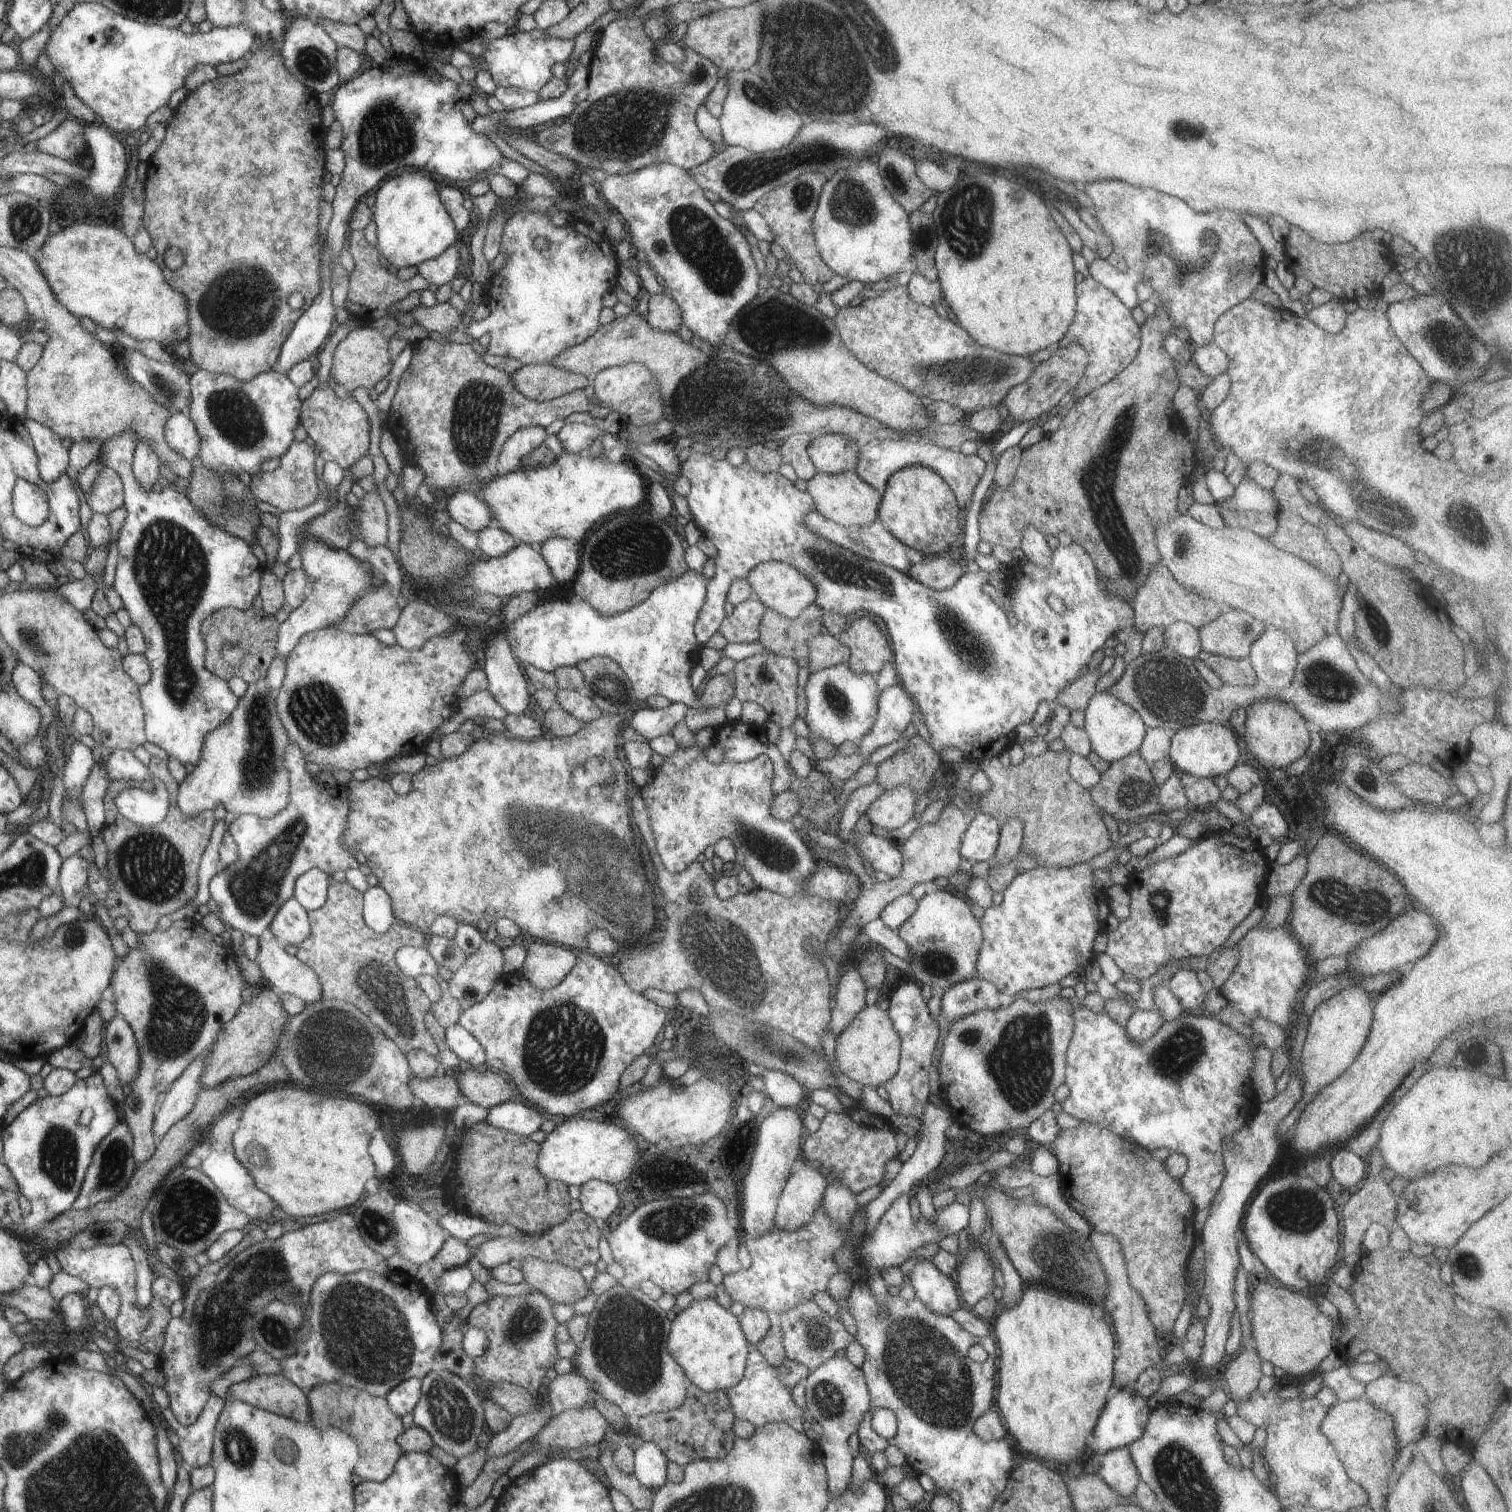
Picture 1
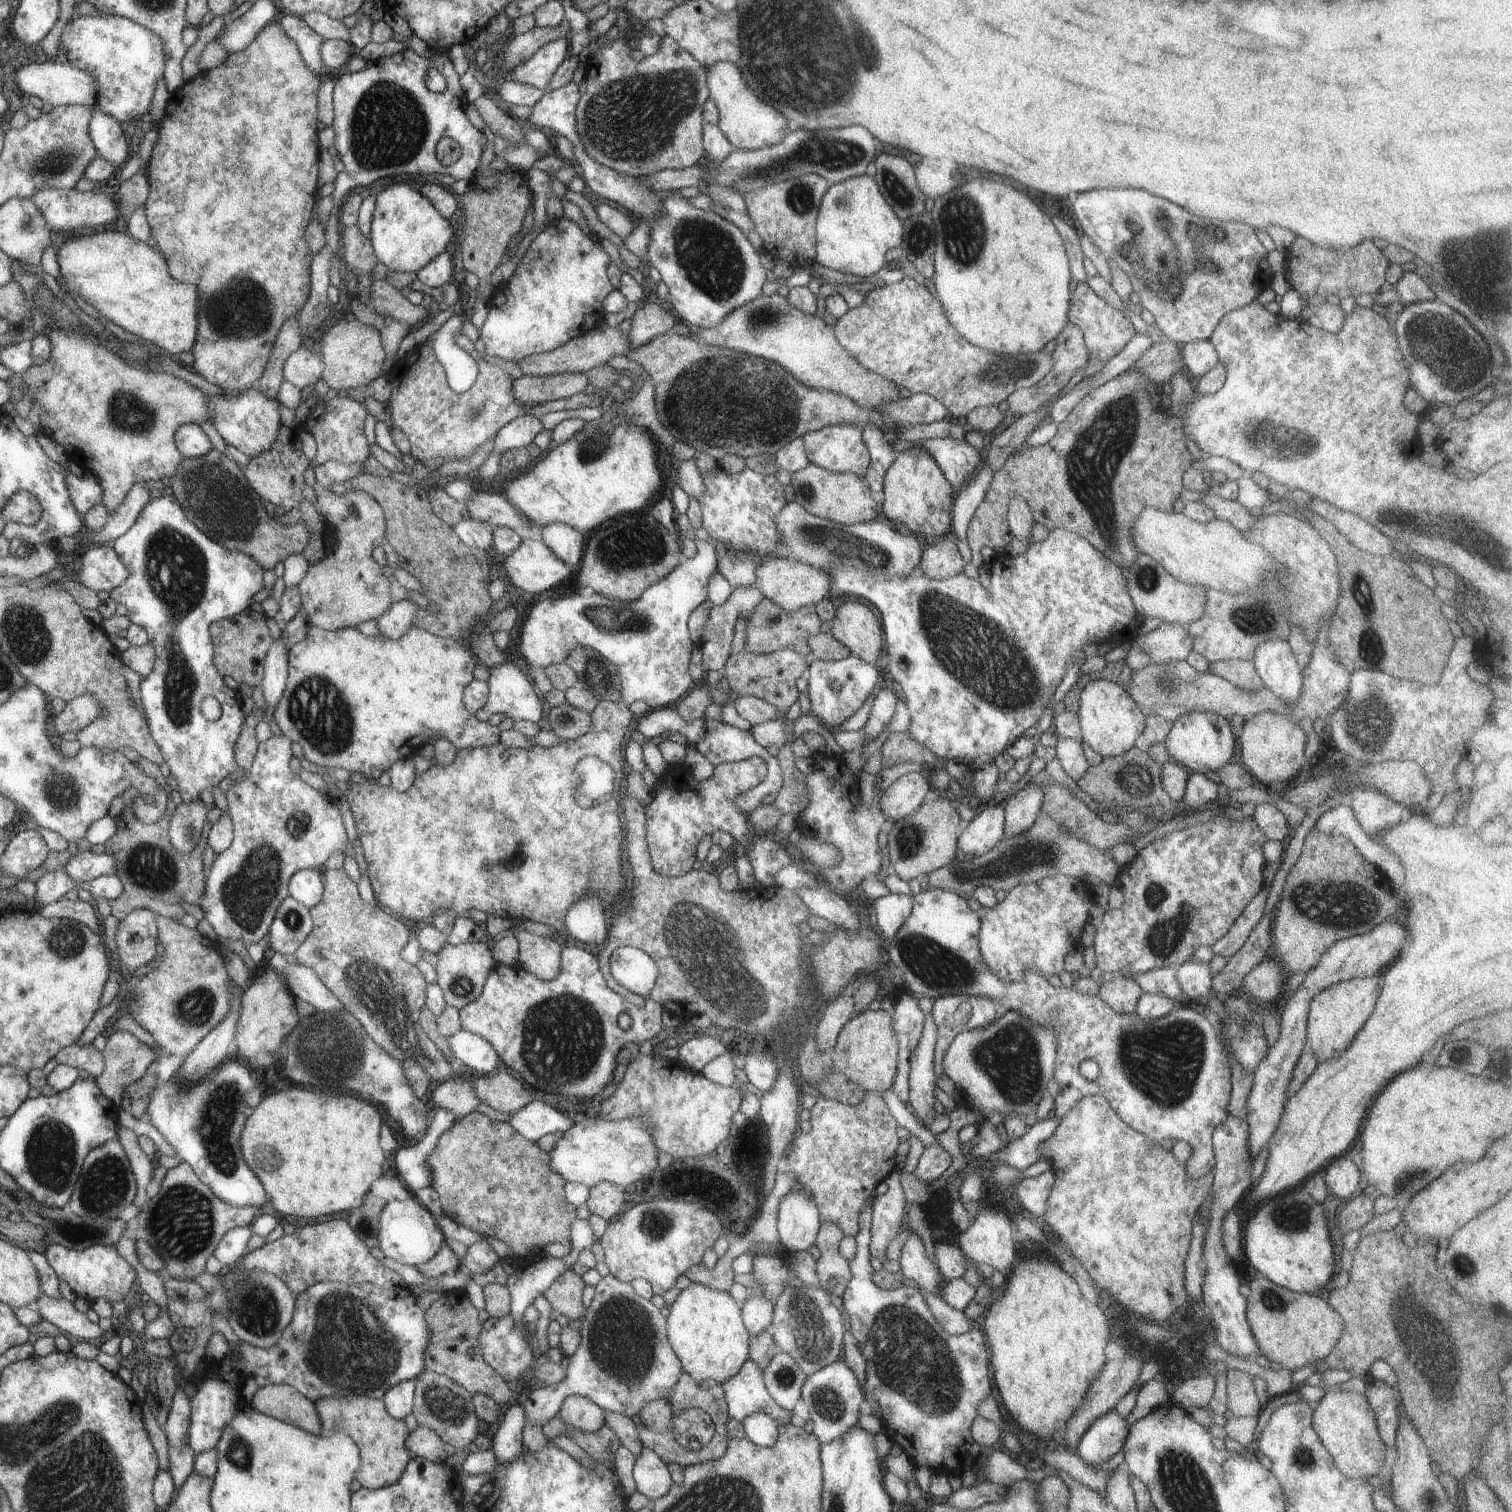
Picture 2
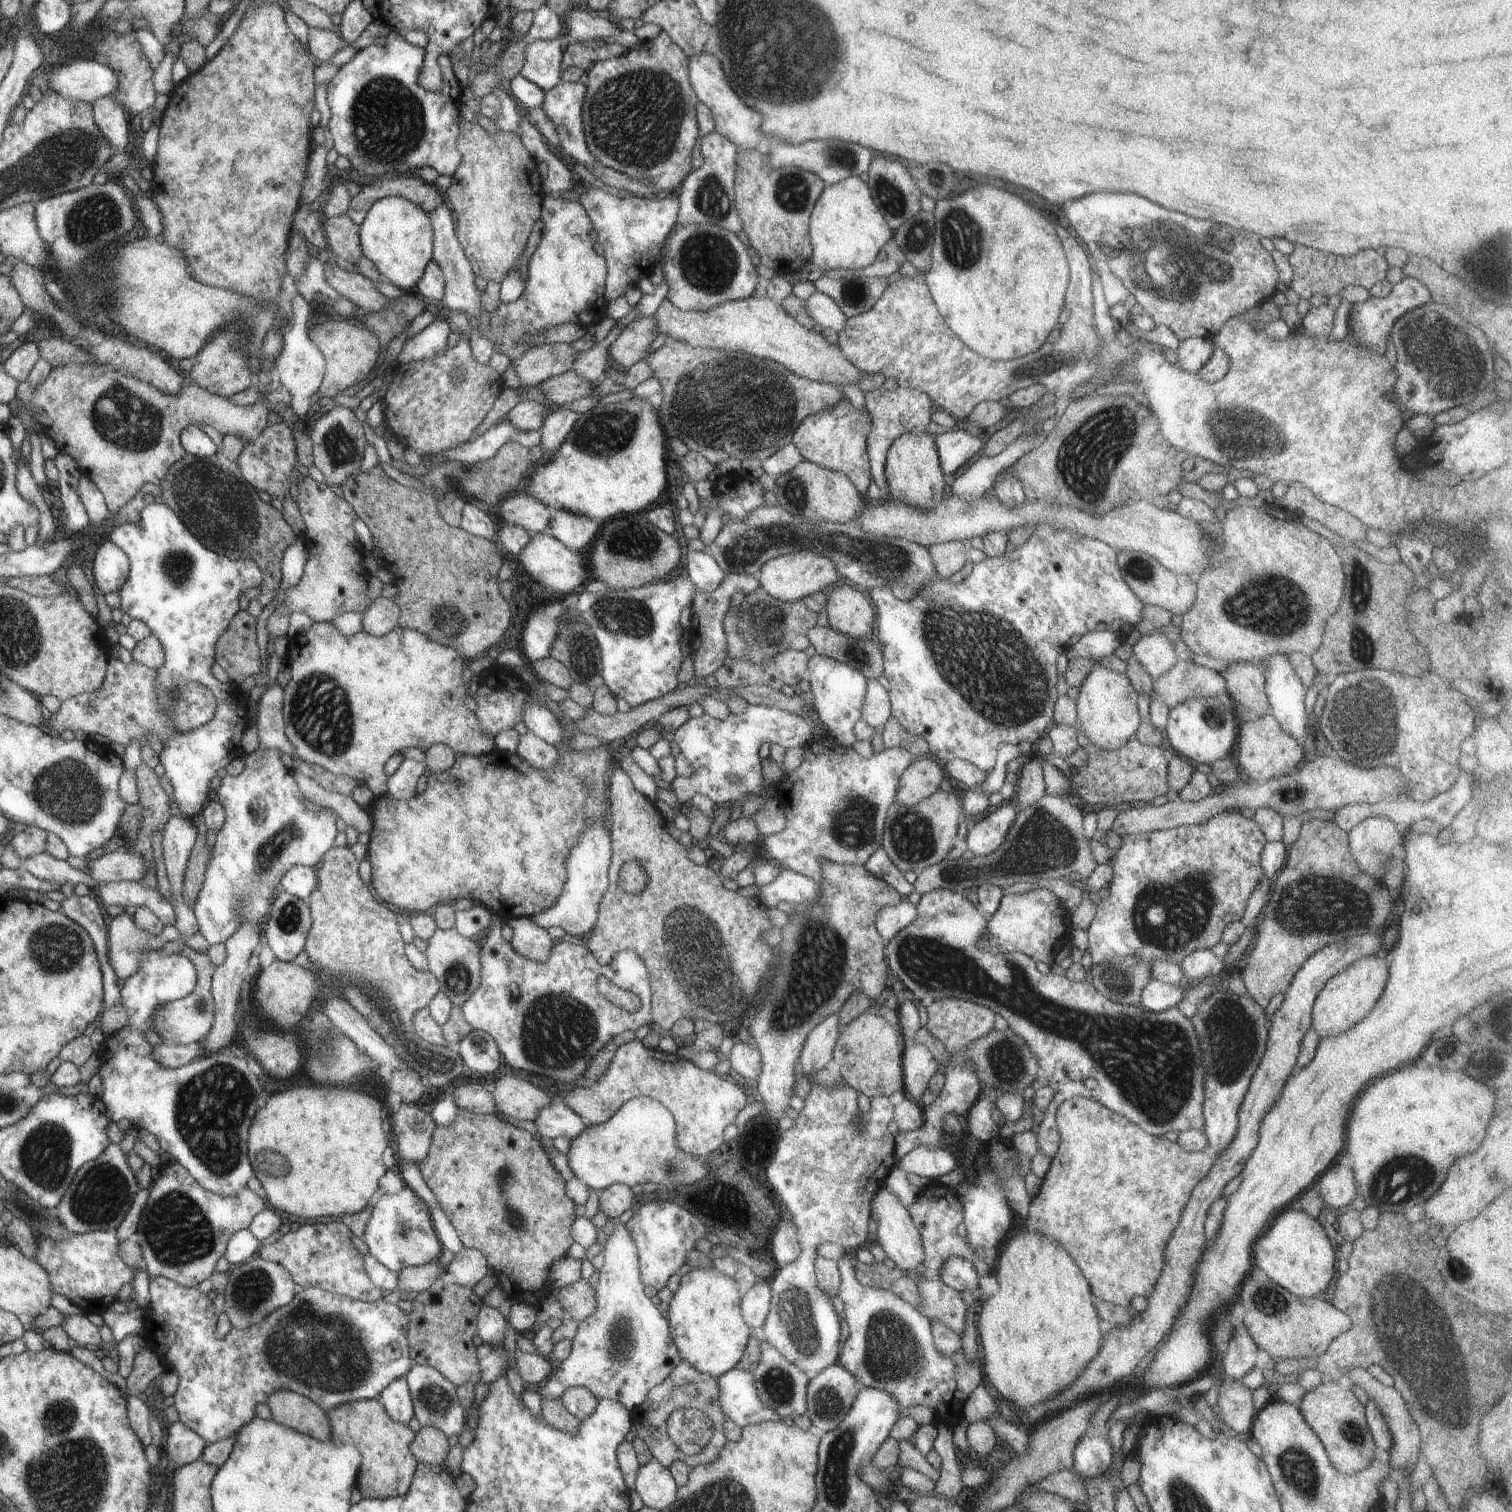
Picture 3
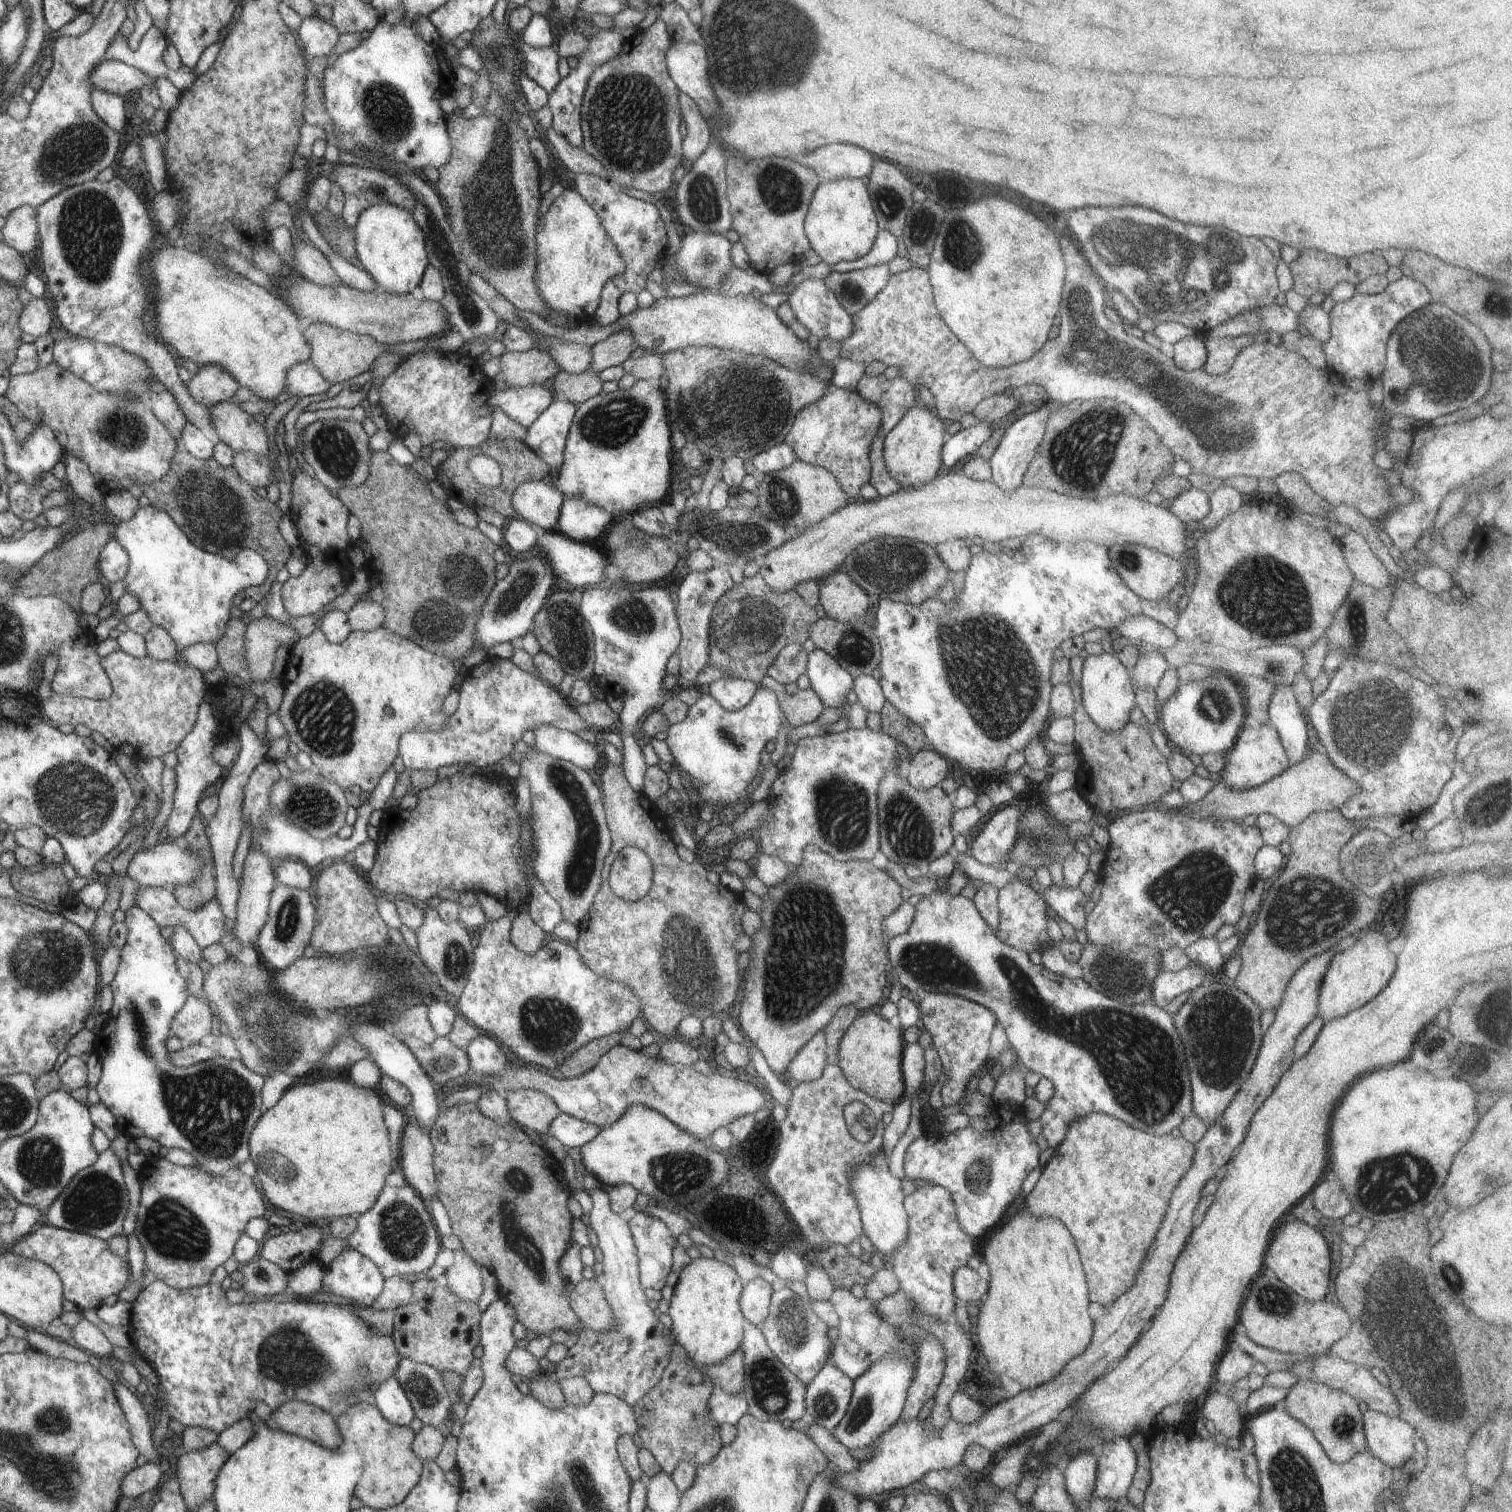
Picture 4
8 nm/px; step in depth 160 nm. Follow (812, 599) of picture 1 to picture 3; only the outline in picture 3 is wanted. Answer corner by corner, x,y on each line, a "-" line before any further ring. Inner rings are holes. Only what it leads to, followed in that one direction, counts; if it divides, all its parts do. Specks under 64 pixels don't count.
798,550
792,552
792,554
772,558
760,568
756,578
760,587
769,596
783,602
802,600
802,598
806,598
810,594
828,591
835,584
841,582
836,564
830,558
826,558
826,556
812,550

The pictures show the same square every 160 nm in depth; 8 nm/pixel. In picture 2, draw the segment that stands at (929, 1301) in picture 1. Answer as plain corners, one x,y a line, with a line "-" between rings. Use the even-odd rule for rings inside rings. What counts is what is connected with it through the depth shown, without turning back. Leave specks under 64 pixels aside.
916,1233
908,1234
899,1261
903,1279
913,1280
919,1290
938,1295
944,1281
934,1262
928,1258
924,1242

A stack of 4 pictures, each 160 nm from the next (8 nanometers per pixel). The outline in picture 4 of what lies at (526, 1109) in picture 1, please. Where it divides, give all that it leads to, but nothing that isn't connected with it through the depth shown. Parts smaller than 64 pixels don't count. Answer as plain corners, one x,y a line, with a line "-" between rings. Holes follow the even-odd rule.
561,1112
553,1120
548,1133
565,1146
566,1150
574,1146
582,1147
589,1143
602,1129
599,1126
580,1120

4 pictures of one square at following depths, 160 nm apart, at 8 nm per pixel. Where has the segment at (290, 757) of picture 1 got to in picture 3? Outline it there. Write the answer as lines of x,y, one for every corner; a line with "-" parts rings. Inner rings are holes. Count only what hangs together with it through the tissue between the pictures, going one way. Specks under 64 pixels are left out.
258,750
246,755
244,770
238,776
224,776
221,779
218,802
224,808
226,821
217,832
217,840
212,847
212,856
206,868
205,882
193,906
199,933
212,946
224,944
237,927
244,922
263,925
266,912
270,912
272,902
281,891
281,880
292,866
318,867
330,848
334,846
334,812
320,810
310,812
304,808
304,796
282,764
280,750

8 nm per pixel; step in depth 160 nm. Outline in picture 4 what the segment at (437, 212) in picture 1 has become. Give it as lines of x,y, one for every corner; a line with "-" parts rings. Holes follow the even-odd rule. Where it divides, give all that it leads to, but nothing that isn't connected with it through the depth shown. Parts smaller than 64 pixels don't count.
388,203
372,205
359,216
353,229
362,268
373,276
381,290
405,295
422,282
430,256
426,234
410,210

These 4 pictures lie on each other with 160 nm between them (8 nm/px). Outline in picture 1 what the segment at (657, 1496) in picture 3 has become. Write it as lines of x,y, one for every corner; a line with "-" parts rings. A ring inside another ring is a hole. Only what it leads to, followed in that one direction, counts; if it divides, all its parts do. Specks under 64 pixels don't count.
640,1442
634,1451
634,1470
638,1485
656,1491
667,1484
667,1462
662,1450
654,1442

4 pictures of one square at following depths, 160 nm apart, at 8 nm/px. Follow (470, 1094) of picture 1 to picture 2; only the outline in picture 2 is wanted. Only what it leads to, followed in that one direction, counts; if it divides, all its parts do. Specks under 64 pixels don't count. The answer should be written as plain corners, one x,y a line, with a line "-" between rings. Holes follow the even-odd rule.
508,1070
478,1078
472,1082
472,1088
480,1102
500,1113
516,1114
532,1100
530,1090
526,1090
520,1080
512,1078

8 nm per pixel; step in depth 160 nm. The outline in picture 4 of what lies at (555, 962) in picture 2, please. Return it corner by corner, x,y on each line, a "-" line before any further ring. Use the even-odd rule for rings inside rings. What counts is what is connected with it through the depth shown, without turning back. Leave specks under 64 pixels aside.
518,912
511,924
511,940
529,955
536,954
548,942
546,933
540,928
530,913

